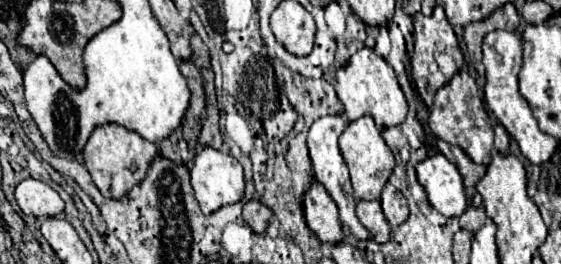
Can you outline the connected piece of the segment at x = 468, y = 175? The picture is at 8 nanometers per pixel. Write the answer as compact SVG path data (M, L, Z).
M438 141L438 149L440 149L442 155L446 155L460 169L460 175L464 179L464 191L466 191L466 197L468 197L468 205L470 207L480 207L482 205L482 197L476 191L476 183L480 181L480 177L484 177L486 167L484 165L476 165L460 147L450 145L446 141Z

